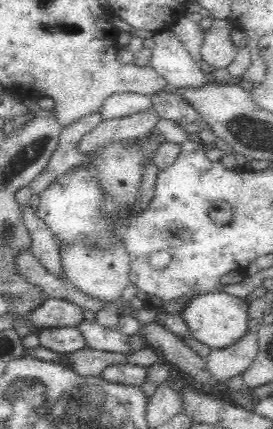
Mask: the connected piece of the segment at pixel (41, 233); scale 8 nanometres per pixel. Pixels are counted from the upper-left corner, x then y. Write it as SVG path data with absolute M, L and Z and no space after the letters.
M30 205L21 210L24 226L28 229L32 244L33 255L40 260L40 264L54 274L58 279L66 279L60 258L58 241L48 228L48 225L37 215Z

